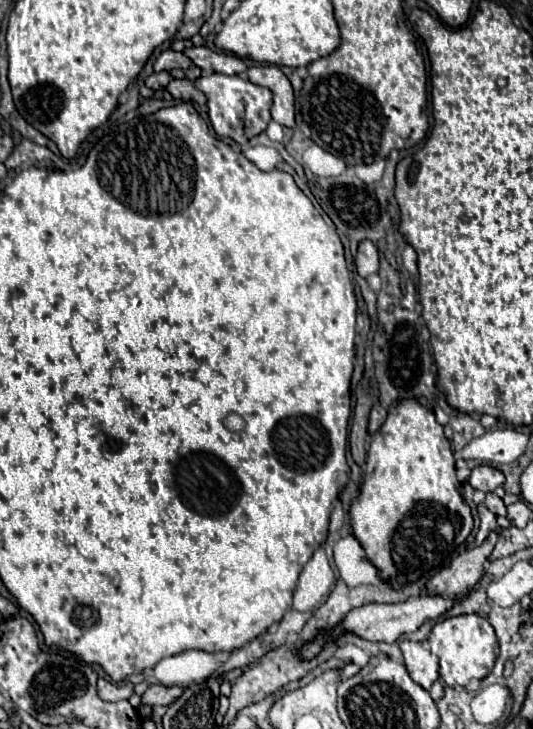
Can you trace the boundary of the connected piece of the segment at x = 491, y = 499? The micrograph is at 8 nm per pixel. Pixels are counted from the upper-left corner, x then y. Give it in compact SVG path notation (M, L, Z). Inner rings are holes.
M489 492L489 494L487 494L485 504L487 504L487 508L489 508L493 514L497 514L497 516L505 516L505 514L507 514L507 508L505 508L503 500L501 500L495 492Z

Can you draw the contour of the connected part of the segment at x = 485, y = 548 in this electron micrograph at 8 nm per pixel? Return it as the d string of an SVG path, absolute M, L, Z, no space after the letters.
M491 532L487 540L463 554L459 554L449 566L439 570L427 584L425 592L431 596L443 596L443 598L453 598L459 594L467 594L469 590L475 588L475 584L483 576L483 564L489 558L493 544L495 544L497 534Z

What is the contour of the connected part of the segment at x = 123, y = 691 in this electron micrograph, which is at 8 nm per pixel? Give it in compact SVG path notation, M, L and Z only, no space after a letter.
M99 678L97 682L97 690L99 690L99 698L101 700L109 700L109 702L117 702L117 700L125 700L133 694L133 684L131 682L109 682L105 678Z

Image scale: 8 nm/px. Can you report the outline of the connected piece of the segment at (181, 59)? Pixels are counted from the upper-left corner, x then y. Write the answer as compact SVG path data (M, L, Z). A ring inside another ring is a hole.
M163 50L159 54L159 58L155 60L155 72L161 72L161 70L173 70L173 68L189 68L191 66L191 60L183 54L183 52L175 52L175 50Z

